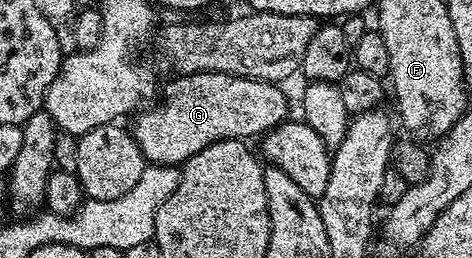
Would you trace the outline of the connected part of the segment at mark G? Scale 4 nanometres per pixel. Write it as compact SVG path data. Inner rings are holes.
M194 72L191 76L179 74L174 78L164 104L144 107L134 117L134 138L144 160L152 164L182 166L213 142L246 141L247 136L259 138L288 119L287 96L278 83L270 80L251 80L220 72Z

